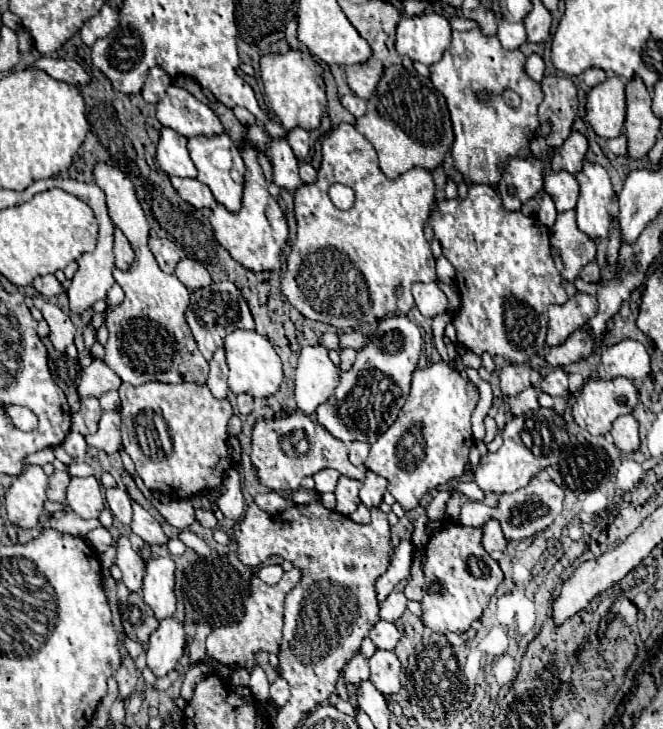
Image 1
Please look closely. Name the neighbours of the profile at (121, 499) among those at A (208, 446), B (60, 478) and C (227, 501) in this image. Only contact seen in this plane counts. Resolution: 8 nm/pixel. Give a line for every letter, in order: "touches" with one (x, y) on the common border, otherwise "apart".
A: apart
B: apart
C: apart

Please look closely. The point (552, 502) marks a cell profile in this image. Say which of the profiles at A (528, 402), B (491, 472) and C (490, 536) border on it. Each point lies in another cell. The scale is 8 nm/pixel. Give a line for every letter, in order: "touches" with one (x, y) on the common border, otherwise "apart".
A: apart
B: touches (523, 486)
C: touches (501, 528)

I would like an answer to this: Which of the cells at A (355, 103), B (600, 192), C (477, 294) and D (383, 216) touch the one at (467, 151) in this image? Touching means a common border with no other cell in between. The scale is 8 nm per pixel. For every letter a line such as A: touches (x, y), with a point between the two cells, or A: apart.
A: apart
B: apart
C: touches (483, 184)
D: apart

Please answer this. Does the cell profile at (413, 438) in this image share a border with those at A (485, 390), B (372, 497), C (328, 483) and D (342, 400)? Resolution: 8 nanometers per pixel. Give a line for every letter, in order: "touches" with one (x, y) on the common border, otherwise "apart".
A: touches (474, 407)
B: touches (380, 476)
C: apart
D: touches (399, 412)

